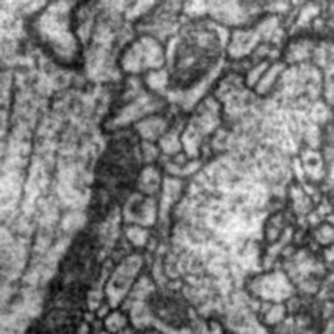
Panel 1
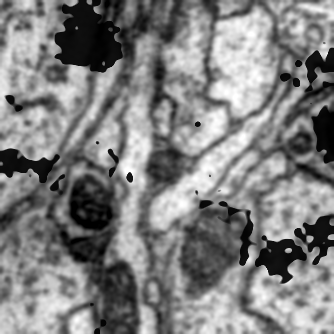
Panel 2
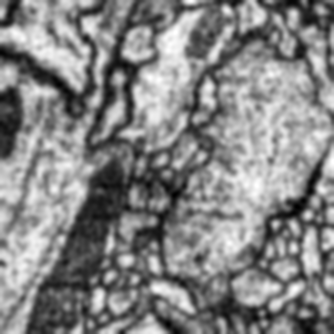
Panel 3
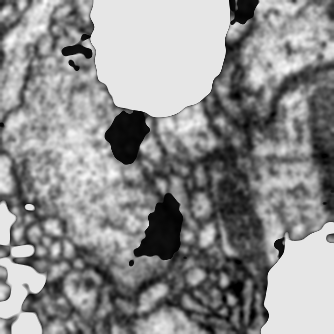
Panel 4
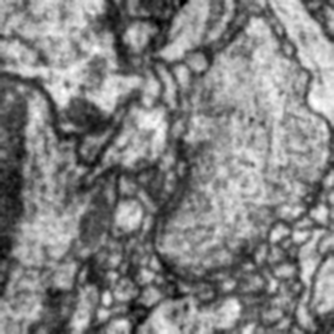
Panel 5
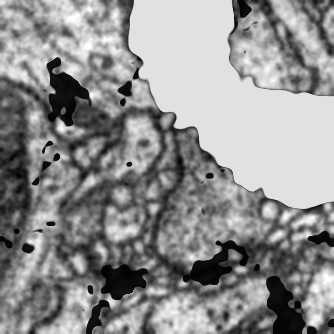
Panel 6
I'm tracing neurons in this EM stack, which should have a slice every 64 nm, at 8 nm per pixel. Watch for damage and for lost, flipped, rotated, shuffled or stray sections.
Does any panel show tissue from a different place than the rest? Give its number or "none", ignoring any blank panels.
2

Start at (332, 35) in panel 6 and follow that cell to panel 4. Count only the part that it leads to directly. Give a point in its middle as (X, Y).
(8, 9)

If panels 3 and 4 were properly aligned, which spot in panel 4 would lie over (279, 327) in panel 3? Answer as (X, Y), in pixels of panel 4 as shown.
(54, 327)

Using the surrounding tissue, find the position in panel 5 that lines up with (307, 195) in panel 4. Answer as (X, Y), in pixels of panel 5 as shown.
(26, 195)

